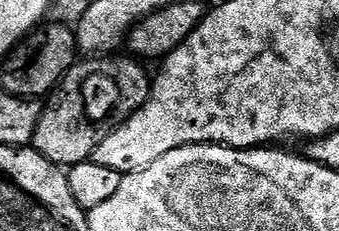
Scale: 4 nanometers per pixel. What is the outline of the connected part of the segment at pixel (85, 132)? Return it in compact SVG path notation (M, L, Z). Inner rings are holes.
M85 58L74 64L44 101L31 146L52 164L72 166L90 159L99 142L147 102L150 73L145 73L136 59L109 59L113 58Z

